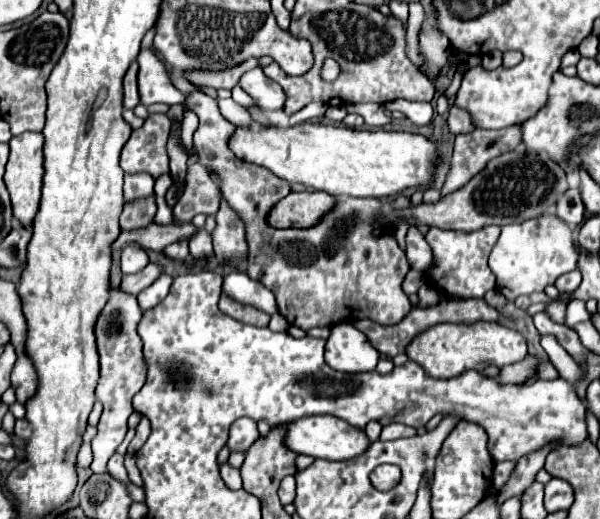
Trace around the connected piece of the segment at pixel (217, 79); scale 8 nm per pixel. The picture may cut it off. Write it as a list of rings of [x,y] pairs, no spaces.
[[[248,59],[246,63],[240,63],[238,67],[234,67],[234,69],[230,69],[230,71],[214,71],[214,75],[184,75],[186,79],[190,79],[192,83],[196,83],[196,85],[208,85],[208,87],[214,87],[214,89],[232,89],[232,87],[236,87],[238,85],[238,81],[240,81],[240,77],[246,73],[246,71],[250,71],[250,69],[254,69],[254,67],[258,67],[258,61],[256,59]]]

